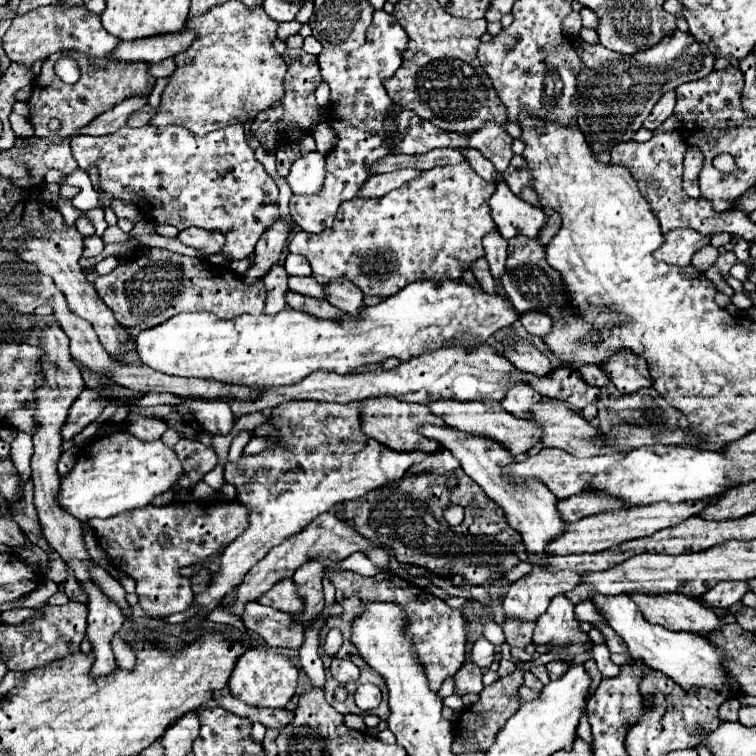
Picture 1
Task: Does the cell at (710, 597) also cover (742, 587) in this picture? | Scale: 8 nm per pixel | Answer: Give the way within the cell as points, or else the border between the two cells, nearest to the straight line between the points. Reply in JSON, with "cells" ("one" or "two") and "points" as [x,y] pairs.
{"cells":"one","points":[[722,585]]}

